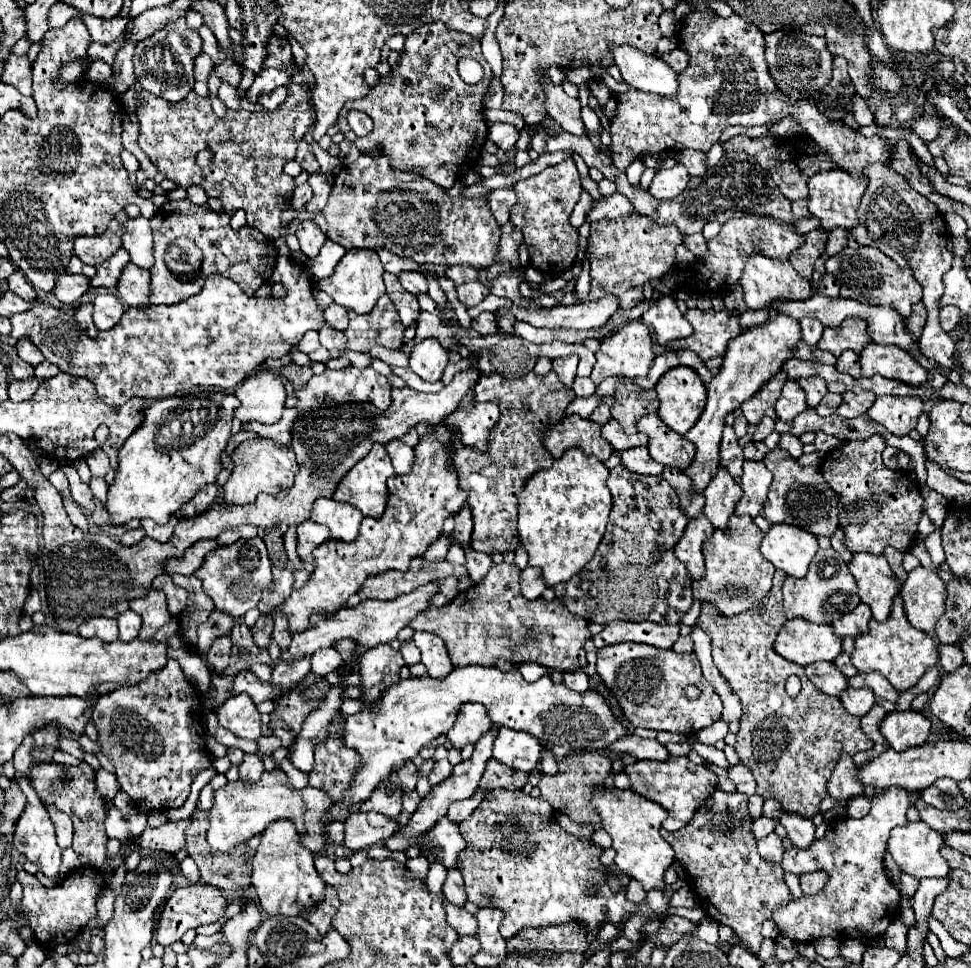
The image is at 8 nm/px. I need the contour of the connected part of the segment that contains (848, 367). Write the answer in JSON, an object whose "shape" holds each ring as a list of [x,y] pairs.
{"shape":[[[843,351],[843,355],[839,355],[837,361],[837,371],[841,373],[849,373],[851,377],[861,377],[861,363],[859,363],[859,355],[855,351]]]}

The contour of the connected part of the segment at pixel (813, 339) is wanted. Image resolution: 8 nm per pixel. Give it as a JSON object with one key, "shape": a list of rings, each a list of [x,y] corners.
{"shape":[[[805,317],[805,319],[801,319],[801,333],[803,333],[805,343],[817,345],[817,341],[823,333],[823,325],[817,323],[817,319],[813,319],[813,317]]]}

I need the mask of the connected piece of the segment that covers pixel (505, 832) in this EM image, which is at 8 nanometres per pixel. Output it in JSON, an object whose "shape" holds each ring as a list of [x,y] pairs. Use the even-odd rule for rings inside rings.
{"shape":[[[489,791],[479,803],[477,811],[473,811],[473,815],[465,819],[459,829],[467,847],[465,851],[461,851],[457,867],[465,879],[467,897],[481,909],[497,907],[505,913],[505,919],[501,923],[501,935],[505,939],[511,939],[513,935],[529,927],[551,927],[569,921],[579,921],[585,933],[599,931],[607,921],[615,927],[621,927],[623,917],[629,917],[639,909],[637,903],[625,897],[625,889],[617,893],[611,891],[607,881],[609,867],[599,861],[603,849],[595,847],[587,839],[565,833],[555,819],[553,807],[541,797],[533,799],[523,791]],[[591,887],[597,889],[595,895],[587,893]]]}

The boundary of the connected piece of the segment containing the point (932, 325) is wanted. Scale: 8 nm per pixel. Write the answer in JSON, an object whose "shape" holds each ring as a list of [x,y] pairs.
{"shape":[[[871,163],[863,171],[869,177],[869,185],[865,195],[861,197],[861,205],[857,215],[861,217],[861,225],[853,227],[851,237],[859,245],[871,245],[881,249],[901,267],[911,267],[915,279],[923,287],[923,303],[927,307],[928,317],[921,333],[921,351],[923,355],[935,359],[941,367],[953,367],[955,344],[949,334],[941,328],[939,321],[939,297],[943,295],[943,273],[951,267],[953,255],[947,249],[949,231],[945,227],[943,215],[939,215],[937,207],[925,199],[925,195],[917,193],[909,181],[893,171],[891,167],[881,167],[881,163]]]}

